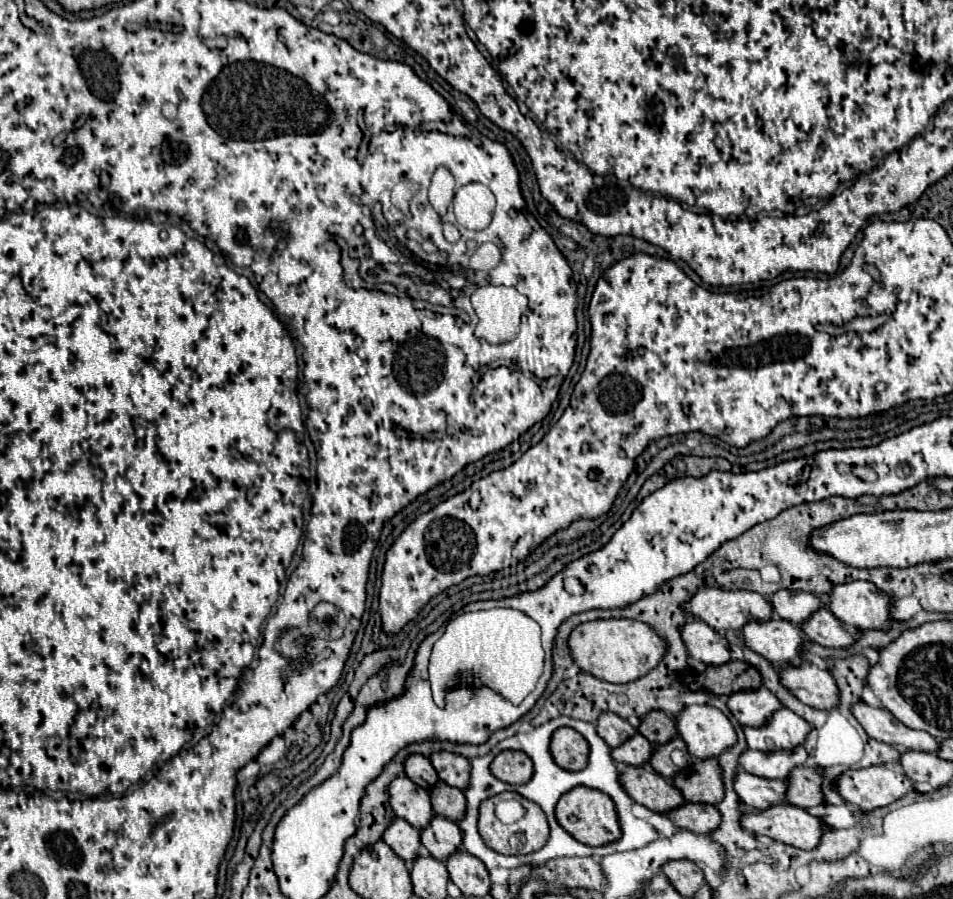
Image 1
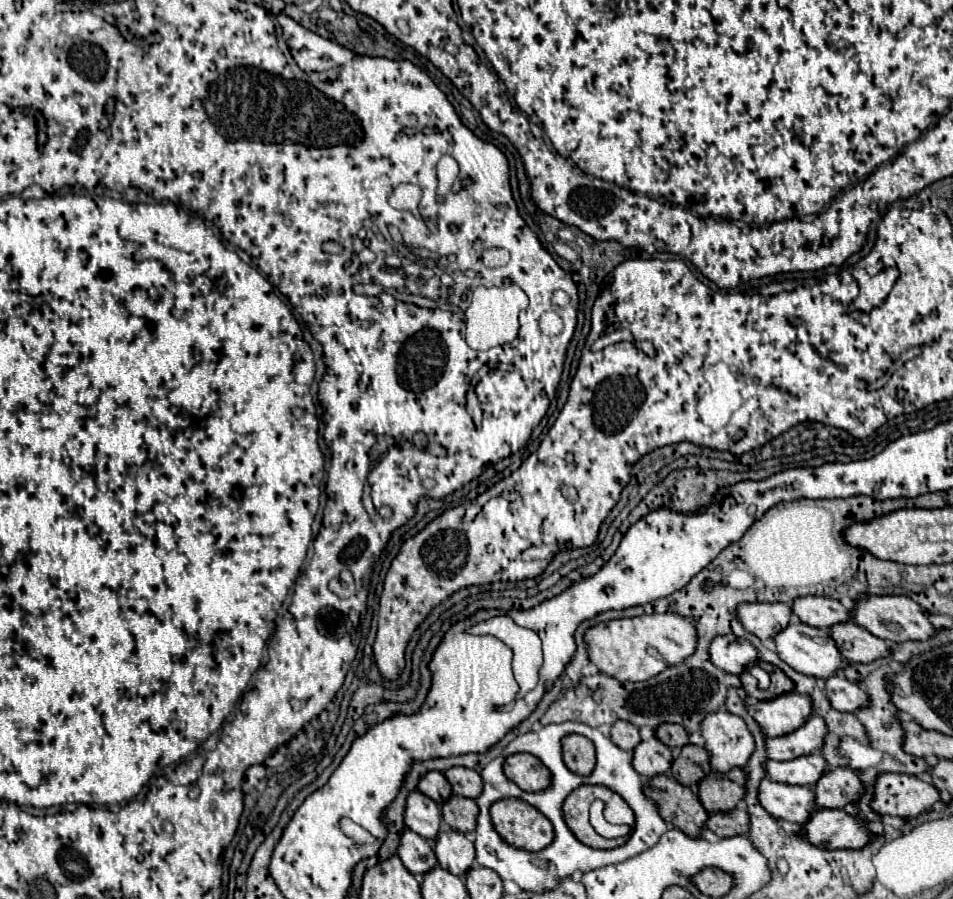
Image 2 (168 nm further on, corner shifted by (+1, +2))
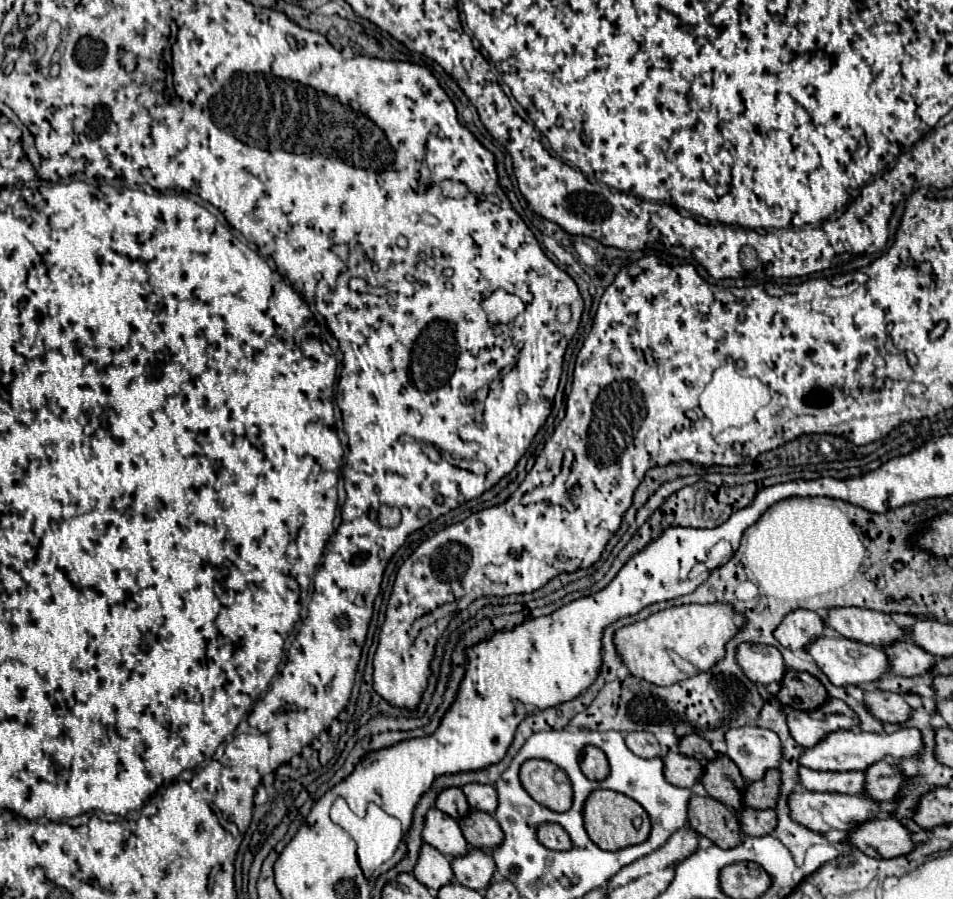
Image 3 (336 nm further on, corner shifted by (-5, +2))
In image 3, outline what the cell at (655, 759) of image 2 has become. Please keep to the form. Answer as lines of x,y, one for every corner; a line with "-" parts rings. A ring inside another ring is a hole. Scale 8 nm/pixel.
668,751
664,755
664,775
676,787
692,787
702,775
702,763
678,751

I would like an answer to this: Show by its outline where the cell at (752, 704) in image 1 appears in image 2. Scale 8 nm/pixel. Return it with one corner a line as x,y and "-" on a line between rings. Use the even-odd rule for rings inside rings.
780,695
772,701
756,701
748,705
748,713
760,723
764,733
770,737
782,737
794,733
812,715
814,705
810,695

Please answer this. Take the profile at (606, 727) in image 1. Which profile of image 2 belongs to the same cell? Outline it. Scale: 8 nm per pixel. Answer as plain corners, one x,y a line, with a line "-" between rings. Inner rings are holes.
624,721
612,725
610,739
624,751
634,751
634,747
642,741
640,731
632,723
624,723

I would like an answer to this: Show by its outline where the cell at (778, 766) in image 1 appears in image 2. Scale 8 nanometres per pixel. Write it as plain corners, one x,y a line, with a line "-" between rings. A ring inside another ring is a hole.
816,753
800,759
792,759
788,763
776,763
768,761
766,771
772,781
788,783
788,785
816,785
818,779
828,771
826,759

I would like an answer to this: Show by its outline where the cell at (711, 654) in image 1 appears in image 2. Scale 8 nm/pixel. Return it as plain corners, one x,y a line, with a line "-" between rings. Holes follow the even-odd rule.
720,635
712,641
712,663
716,663
716,667
724,669
726,673
740,675
754,661
760,661
758,649
746,639
736,635

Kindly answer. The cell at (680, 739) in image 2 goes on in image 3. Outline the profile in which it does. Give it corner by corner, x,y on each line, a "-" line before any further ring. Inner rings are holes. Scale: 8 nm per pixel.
696,733
684,735
680,739
680,743
678,743
678,749
680,749
680,753
684,753
688,757
694,757
698,761
710,761
710,759
714,759
718,755
716,751
712,751
710,743
704,737
696,735

